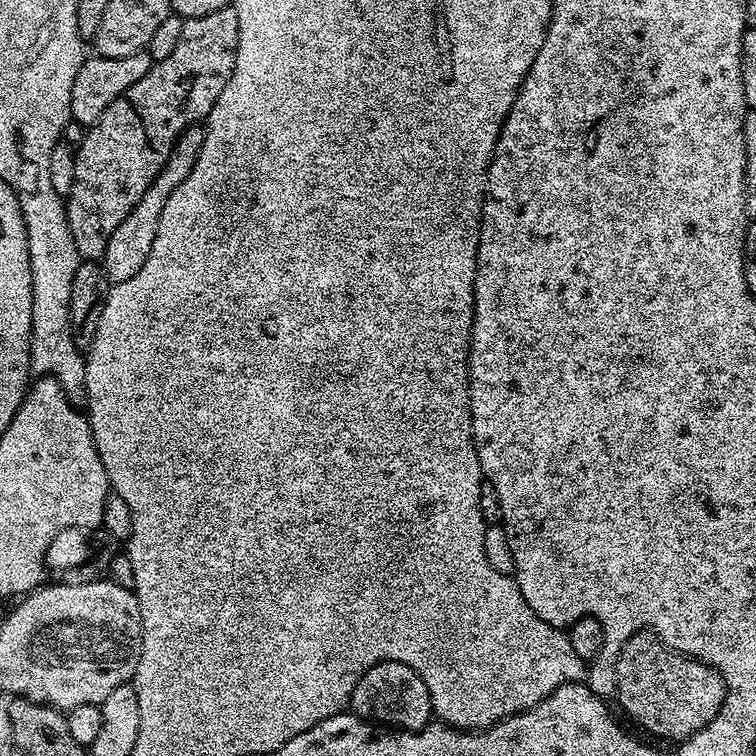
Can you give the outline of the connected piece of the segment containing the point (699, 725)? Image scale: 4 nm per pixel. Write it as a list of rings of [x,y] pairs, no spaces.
[[[651,630],[632,635],[622,646],[619,656],[615,657],[614,667],[614,696],[620,699],[621,710],[638,727],[664,740],[689,740],[695,732],[711,724],[730,700],[730,686],[718,669],[674,651]]]

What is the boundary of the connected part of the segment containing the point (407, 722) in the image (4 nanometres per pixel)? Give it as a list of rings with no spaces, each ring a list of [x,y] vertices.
[[[389,660],[372,667],[362,676],[354,688],[350,708],[353,715],[362,720],[405,732],[419,732],[434,716],[429,691],[418,672],[405,663]]]

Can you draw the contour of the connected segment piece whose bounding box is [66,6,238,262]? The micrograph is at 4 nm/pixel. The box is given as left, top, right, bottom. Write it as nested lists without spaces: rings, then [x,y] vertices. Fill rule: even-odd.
[[[235,7],[214,10],[214,14],[202,14],[202,18],[184,20],[178,46],[166,58],[155,61],[146,78],[138,78],[126,94],[114,98],[98,123],[88,128],[82,146],[74,152],[74,186],[66,197],[66,211],[70,234],[74,234],[74,246],[81,261],[99,261],[104,255],[110,236],[145,194],[147,187],[166,166],[176,140],[192,125],[207,121],[218,94],[230,82],[234,62],[238,54],[238,14]]]

